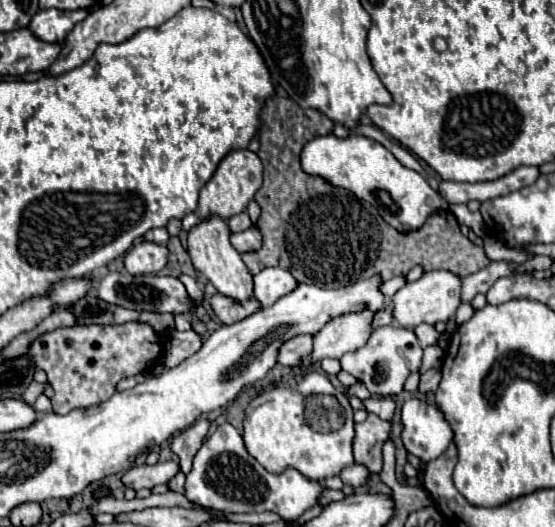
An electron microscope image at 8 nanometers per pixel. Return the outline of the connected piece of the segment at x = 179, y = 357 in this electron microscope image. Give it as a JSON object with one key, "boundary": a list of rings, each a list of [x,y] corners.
{"boundary":[[[173,331],[167,341],[167,351],[165,351],[165,365],[167,367],[177,367],[183,359],[193,355],[195,351],[201,349],[201,339],[197,339],[195,331]]]}

